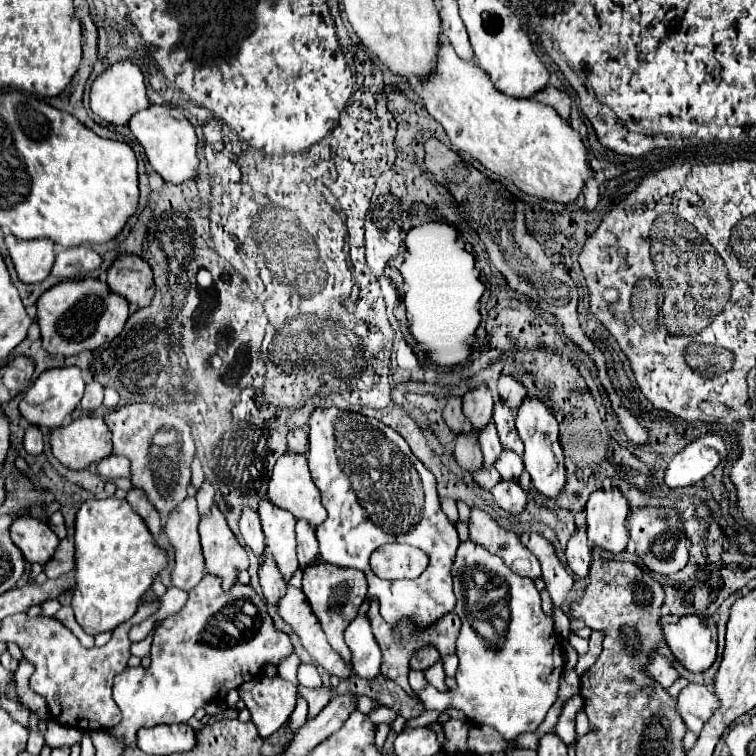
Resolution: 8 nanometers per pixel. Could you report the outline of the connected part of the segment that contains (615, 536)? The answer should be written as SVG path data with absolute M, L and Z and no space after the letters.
M612 487L610 491L598 489L590 495L586 503L586 525L590 543L608 549L612 553L620 553L628 543L626 517L630 507L620 489Z

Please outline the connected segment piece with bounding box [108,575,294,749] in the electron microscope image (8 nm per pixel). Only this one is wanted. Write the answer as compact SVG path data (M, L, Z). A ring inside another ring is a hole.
M204 575L204 579L188 593L188 603L184 609L164 619L156 629L152 643L152 665L148 669L126 667L114 677L114 701L122 711L122 721L108 731L124 745L124 749L128 749L136 745L136 733L140 727L186 723L196 709L206 707L212 701L224 701L230 689L238 689L244 681L250 681L264 665L278 665L292 651L294 647L288 633L276 629L266 611L266 603L252 585L242 585L238 581L230 587L230 591L224 591L222 581L216 575Z

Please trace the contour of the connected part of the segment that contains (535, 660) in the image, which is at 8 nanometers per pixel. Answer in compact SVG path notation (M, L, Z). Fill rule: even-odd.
M470 539L460 543L456 551L452 579L454 579L454 595L456 595L454 613L462 621L462 627L456 639L456 655L460 659L458 673L456 673L458 687L454 691L440 692L428 684L426 688L412 691L410 695L418 699L424 709L436 709L436 711L443 712L446 707L456 707L464 711L464 715L470 721L492 725L506 741L512 741L520 733L536 731L540 723L544 721L548 709L558 699L558 683L564 673L564 659L562 659L558 635L554 631L554 621L542 611L540 593L534 587L534 581L514 575L514 571L510 571L510 567L506 567L502 559L498 559L496 555L490 555L486 547L476 545ZM476 577L486 577L486 585L478 587ZM474 623L490 623L492 629L496 631L494 641L482 637L474 629Z

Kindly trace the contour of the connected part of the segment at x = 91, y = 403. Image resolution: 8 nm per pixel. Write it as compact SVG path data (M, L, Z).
M88 383L80 405L86 411L94 411L94 409L98 409L102 405L102 399L104 399L104 387L100 383Z

